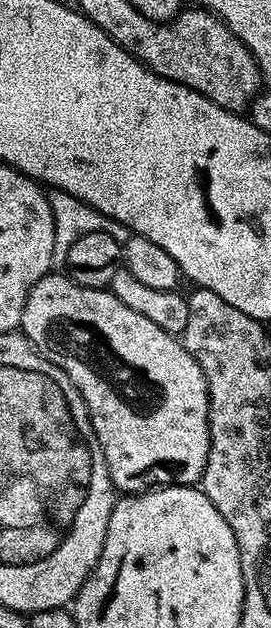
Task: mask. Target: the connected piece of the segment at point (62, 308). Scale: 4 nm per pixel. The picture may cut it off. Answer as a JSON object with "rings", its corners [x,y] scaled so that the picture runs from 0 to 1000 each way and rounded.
{"rings":[[[240,435],[173,436],[122,455],[92,481],[74,525],[166,570],[185,572],[218,588],[232,588],[232,594],[247,594],[247,600],[306,632],[314,650],[328,653],[343,688],[387,729],[395,753],[435,783],[517,785],[568,775],[712,772],[738,764],[749,747],[764,740],[771,720],[771,615],[720,568],[705,568],[705,562],[657,535],[587,524],[587,518],[572,518],[572,511],[557,511],[546,505],[528,505],[528,498],[498,498],[498,492],[469,492],[469,486],[454,486],[454,479],[439,479],[439,473],[424,473],[413,463],[365,457],[310,457]]]}

